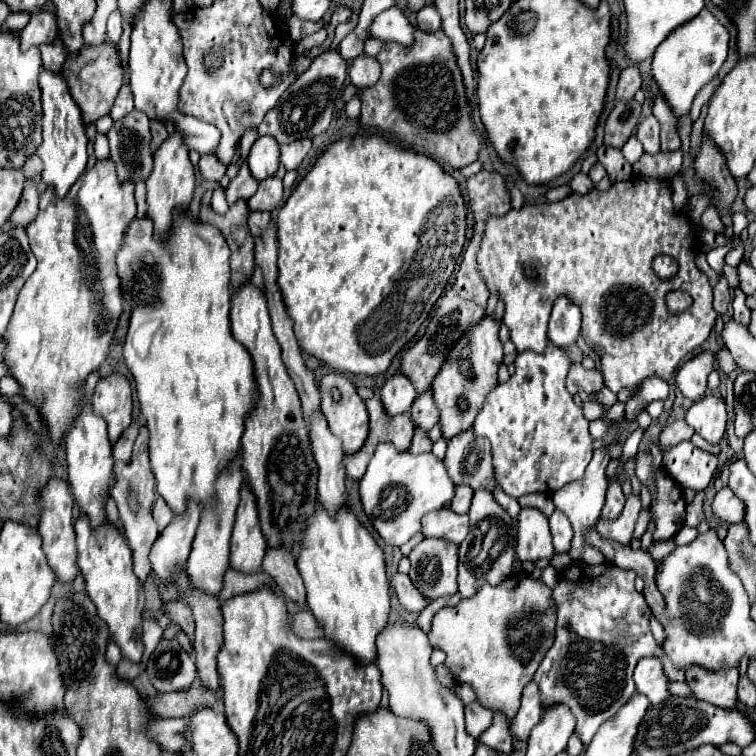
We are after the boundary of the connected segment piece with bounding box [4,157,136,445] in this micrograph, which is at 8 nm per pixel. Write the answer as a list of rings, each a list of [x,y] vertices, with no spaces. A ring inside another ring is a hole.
[[[108,157],[80,175],[66,195],[66,201],[70,201],[68,205],[52,205],[52,201],[56,201],[56,195],[52,195],[52,187],[48,187],[40,195],[34,223],[26,227],[30,249],[36,255],[38,265],[18,295],[14,315],[4,333],[4,341],[6,363],[10,365],[12,377],[20,383],[24,397],[38,407],[38,413],[48,425],[48,437],[58,445],[60,437],[70,427],[72,415],[76,415],[76,405],[86,399],[86,395],[80,391],[80,385],[104,361],[118,317],[124,309],[114,253],[122,245],[126,227],[136,219],[136,203],[134,185],[130,181],[116,181],[114,163]]]

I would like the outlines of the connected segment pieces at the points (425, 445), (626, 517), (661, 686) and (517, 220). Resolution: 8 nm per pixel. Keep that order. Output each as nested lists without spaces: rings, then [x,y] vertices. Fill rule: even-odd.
[[[416,427],[414,437],[412,437],[410,451],[412,451],[414,455],[418,455],[418,453],[428,453],[430,449],[432,449],[432,441],[428,439],[428,433],[426,433],[426,431],[420,431],[420,427]]]
[[[630,491],[630,495],[626,497],[624,511],[616,519],[600,519],[596,523],[596,531],[598,531],[600,539],[616,541],[620,545],[630,545],[632,533],[634,533],[634,523],[638,519],[640,509],[642,509],[640,497],[634,491]]]
[[[642,657],[634,669],[634,683],[638,693],[646,695],[652,705],[666,699],[666,677],[658,657]]]
[[[632,175],[626,181],[612,183],[608,191],[590,191],[586,195],[572,193],[558,203],[524,205],[520,211],[510,209],[504,217],[490,217],[478,251],[478,269],[488,289],[496,289],[500,297],[504,297],[506,313],[502,321],[510,329],[510,339],[518,353],[544,351],[552,303],[562,293],[570,295],[582,309],[582,337],[600,357],[604,385],[612,393],[618,393],[652,375],[670,379],[678,363],[708,339],[716,313],[712,309],[712,287],[708,285],[708,277],[694,263],[700,251],[702,243],[690,215],[678,213],[672,205],[670,183],[648,175]],[[656,255],[670,255],[678,261],[680,269],[674,279],[660,281],[652,273],[650,265]],[[676,289],[690,293],[694,303],[682,315],[672,317],[666,313],[664,297]]]

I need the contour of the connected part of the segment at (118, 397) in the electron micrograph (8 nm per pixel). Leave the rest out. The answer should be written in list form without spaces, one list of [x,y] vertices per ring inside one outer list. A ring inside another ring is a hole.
[[[118,373],[102,377],[96,383],[92,407],[108,423],[108,437],[116,443],[132,423],[132,389],[128,379]]]

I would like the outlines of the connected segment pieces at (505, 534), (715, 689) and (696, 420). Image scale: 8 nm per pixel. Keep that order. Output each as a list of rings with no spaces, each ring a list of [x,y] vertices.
[[[480,487],[474,491],[472,507],[470,507],[470,535],[460,543],[460,563],[458,563],[458,593],[462,599],[472,597],[484,583],[498,585],[512,573],[514,561],[514,525],[512,517],[494,501],[492,491],[488,487]]]
[[[692,667],[686,671],[686,683],[696,699],[720,709],[736,709],[738,667],[726,673],[710,673],[702,667]]]
[[[712,395],[696,401],[686,413],[686,423],[708,443],[720,443],[726,431],[726,419],[728,411],[724,399]]]

